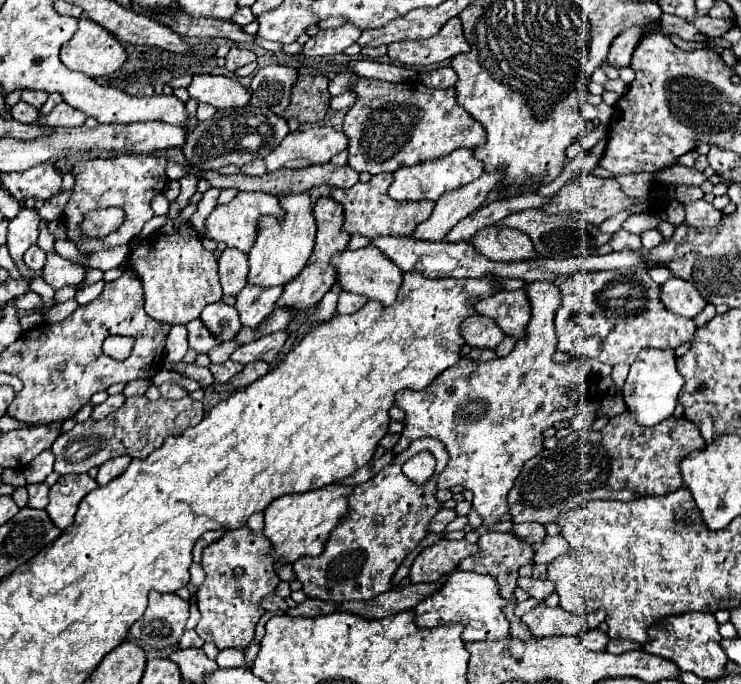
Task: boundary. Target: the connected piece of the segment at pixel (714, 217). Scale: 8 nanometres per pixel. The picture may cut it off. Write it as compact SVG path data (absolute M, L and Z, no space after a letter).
M704 199L684 203L684 211L686 211L686 225L696 227L696 229L712 229L712 227L718 227L720 225L720 219L722 219L722 213L716 211Z

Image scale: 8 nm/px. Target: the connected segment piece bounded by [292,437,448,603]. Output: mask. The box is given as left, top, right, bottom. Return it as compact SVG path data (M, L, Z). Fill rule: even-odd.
M422 437L410 443L404 453L396 455L390 465L374 475L374 479L356 485L348 497L348 513L328 537L322 555L304 557L292 565L306 597L342 603L350 599L368 601L380 593L390 591L396 569L406 559L406 555L428 535L428 523L440 509L434 491L436 477L446 467L446 463L448 453L442 447L442 441ZM420 451L430 451L436 457L436 471L426 483L416 485L404 477L402 465Z

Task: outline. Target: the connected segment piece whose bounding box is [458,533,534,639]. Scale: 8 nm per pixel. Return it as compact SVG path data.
M484 533L478 541L478 547L480 551L472 557L466 557L462 559L462 563L458 563L458 569L462 571L474 571L474 573L488 573L496 579L498 583L498 589L500 589L500 595L502 599L508 599L510 603L506 605L506 619L510 619L510 633L514 633L514 637L518 639L530 639L532 633L530 629L518 619L514 617L514 607L516 607L516 599L514 599L514 589L516 589L516 579L518 579L518 569L526 563L532 561L534 557L534 549L524 543L522 539L514 537L512 533Z

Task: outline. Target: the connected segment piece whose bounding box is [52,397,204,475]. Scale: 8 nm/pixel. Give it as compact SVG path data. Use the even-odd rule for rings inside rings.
M130 397L118 411L110 413L102 421L88 419L84 423L78 423L72 431L62 433L52 445L52 453L56 455L54 471L60 475L88 473L92 467L100 467L102 463L118 455L144 459L152 451L156 451L166 437L180 435L188 427L200 423L202 417L204 417L202 401L194 401L190 397L182 397L178 401L174 399L148 401L146 397Z

